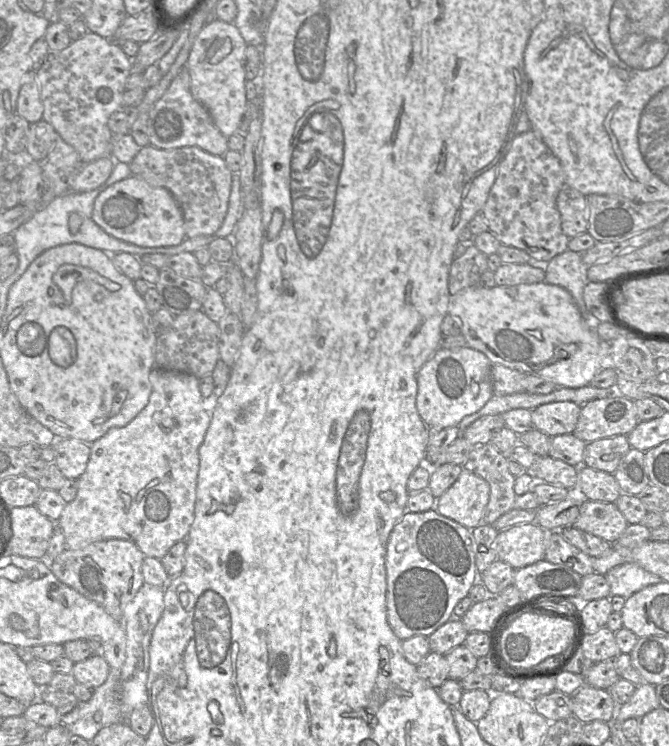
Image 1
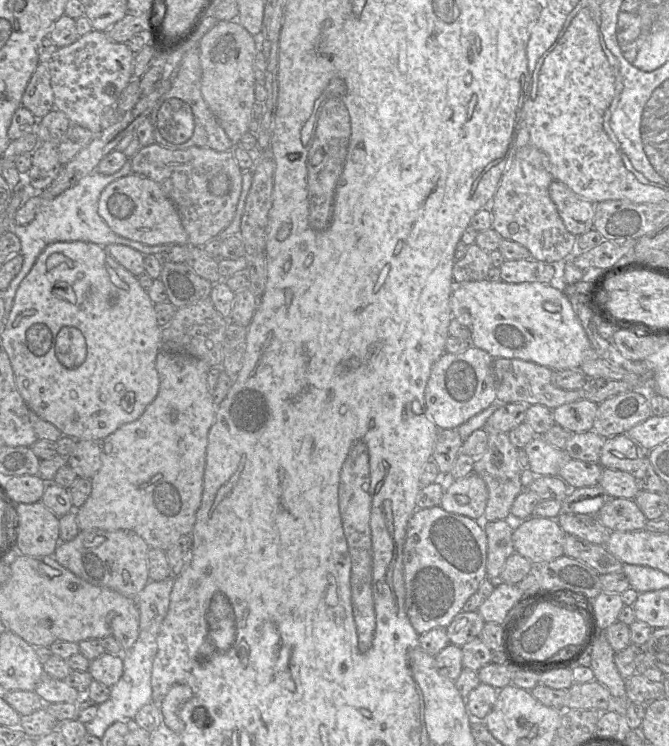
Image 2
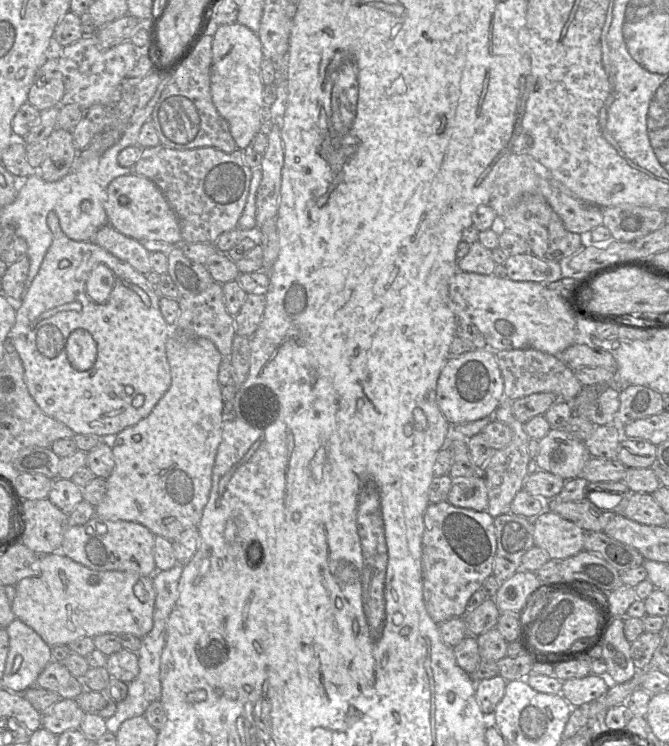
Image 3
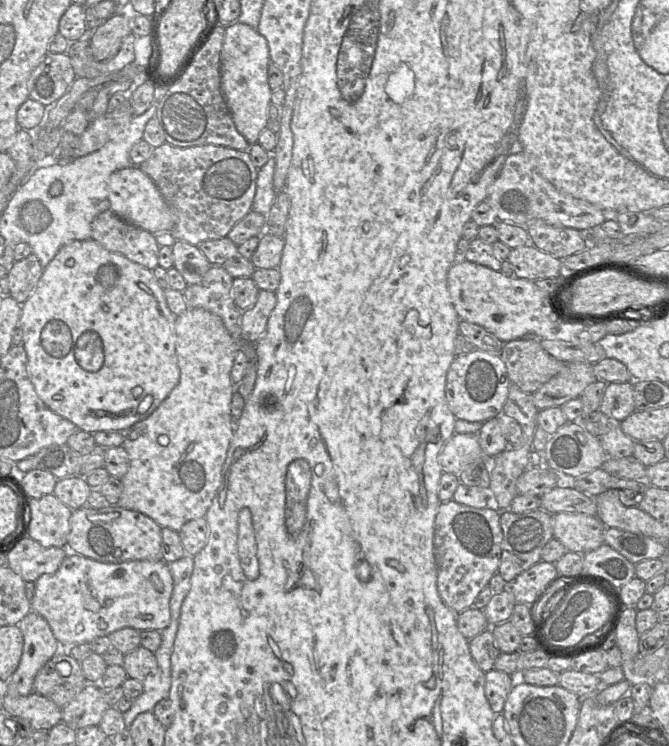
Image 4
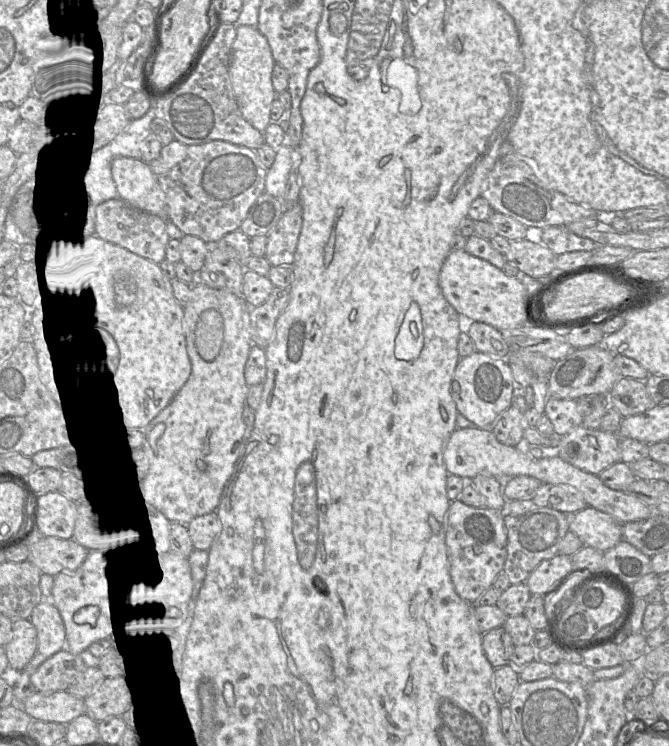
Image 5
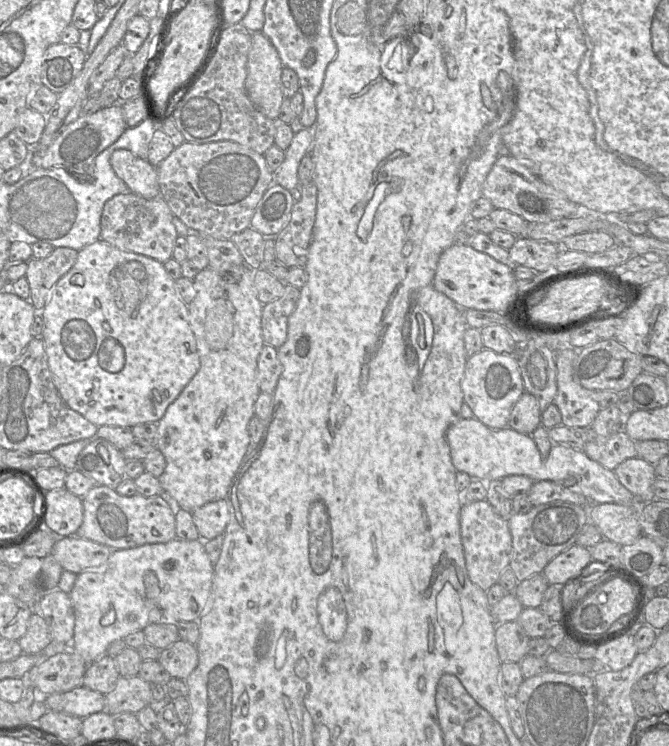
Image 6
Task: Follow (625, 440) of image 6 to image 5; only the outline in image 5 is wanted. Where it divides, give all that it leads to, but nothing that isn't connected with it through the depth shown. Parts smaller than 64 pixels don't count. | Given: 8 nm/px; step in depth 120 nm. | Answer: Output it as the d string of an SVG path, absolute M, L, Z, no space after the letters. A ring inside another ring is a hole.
M580 425L560 436L556 455L587 473L598 475L621 461L619 441L618 433Z

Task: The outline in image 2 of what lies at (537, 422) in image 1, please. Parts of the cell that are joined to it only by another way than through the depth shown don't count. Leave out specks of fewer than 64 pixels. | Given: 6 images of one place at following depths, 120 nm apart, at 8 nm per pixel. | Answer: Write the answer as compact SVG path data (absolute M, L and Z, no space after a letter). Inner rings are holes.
M587 399L563 404L553 409L555 424L574 433L591 431L598 405Z

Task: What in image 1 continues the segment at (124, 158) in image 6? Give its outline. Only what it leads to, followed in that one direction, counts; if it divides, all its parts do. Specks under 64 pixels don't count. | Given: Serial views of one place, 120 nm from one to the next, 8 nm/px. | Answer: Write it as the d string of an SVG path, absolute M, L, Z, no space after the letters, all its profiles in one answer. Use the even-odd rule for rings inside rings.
M133 175L98 195L92 219L113 237L139 247L175 246L186 238L182 211L172 194Z

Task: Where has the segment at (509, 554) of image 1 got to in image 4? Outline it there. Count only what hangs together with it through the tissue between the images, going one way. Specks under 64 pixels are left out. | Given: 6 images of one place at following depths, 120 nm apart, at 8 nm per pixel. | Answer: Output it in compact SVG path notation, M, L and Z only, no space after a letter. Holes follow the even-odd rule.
M556 513L552 515L553 538L559 540L569 552L586 553L604 544L607 527L598 516L583 513Z

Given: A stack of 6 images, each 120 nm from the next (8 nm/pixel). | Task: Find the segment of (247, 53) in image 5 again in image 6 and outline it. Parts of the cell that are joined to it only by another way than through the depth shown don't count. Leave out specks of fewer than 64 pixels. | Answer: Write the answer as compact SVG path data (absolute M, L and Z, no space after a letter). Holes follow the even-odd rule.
M252 32L251 48L248 54L247 94L267 118L277 120L285 95L281 87L284 65L271 41L262 32Z

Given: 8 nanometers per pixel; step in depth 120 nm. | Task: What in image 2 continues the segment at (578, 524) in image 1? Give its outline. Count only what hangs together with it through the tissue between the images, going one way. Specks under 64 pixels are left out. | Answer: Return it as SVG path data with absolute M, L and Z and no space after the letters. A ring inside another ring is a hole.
M608 498L595 517L610 531L643 530L647 523L635 500L627 498Z

